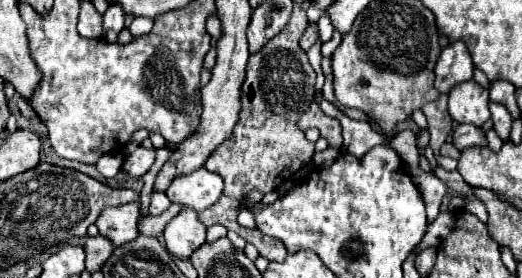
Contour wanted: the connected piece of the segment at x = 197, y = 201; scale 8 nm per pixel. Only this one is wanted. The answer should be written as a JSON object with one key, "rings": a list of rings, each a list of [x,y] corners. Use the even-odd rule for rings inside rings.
{"rings":[[[200,167],[192,173],[178,175],[176,179],[172,179],[170,187],[166,189],[166,195],[168,199],[172,199],[172,203],[180,203],[200,213],[206,207],[214,205],[216,199],[220,199],[222,189],[224,189],[222,177]]]}

